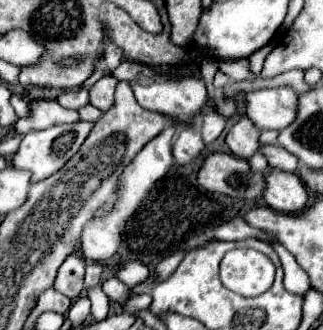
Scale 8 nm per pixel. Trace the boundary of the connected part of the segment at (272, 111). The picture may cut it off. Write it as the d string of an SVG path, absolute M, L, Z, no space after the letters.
M291 86L243 94L245 114L261 130L287 128L297 116L297 92Z

